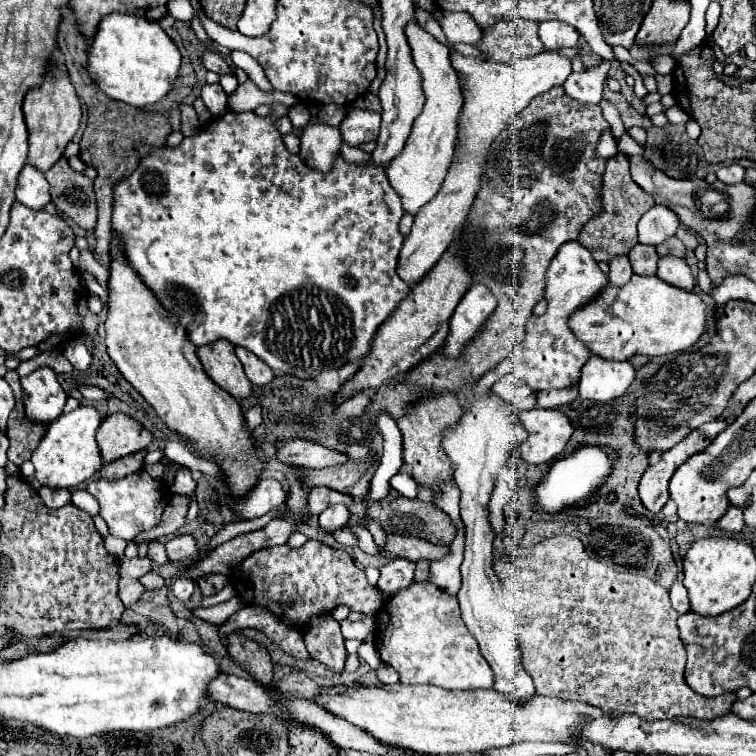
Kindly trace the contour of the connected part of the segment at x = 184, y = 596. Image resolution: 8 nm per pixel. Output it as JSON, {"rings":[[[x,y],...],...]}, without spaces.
{"rings":[[[179,577],[175,583],[173,583],[173,595],[181,601],[189,601],[191,593],[193,593],[195,585],[191,579],[185,579],[185,577]]]}

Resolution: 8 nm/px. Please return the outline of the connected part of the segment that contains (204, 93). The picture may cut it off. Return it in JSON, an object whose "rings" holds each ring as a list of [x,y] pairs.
{"rings":[[[205,83],[201,87],[201,99],[205,101],[205,105],[213,117],[223,117],[223,113],[227,113],[227,109],[225,109],[227,107],[227,95],[221,89],[221,85]]]}

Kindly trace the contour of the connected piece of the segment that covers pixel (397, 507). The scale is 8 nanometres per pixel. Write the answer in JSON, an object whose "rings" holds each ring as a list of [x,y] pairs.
{"rings":[[[387,495],[381,501],[369,501],[367,507],[369,507],[367,509],[367,517],[373,519],[375,523],[379,523],[385,533],[419,537],[423,541],[437,543],[437,545],[451,545],[451,541],[455,537],[451,521],[433,503],[425,503],[421,499],[405,499],[405,497],[391,497],[391,495]]]}

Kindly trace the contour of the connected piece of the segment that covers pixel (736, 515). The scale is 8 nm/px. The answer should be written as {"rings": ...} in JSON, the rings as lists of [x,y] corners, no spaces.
{"rings":[[[731,507],[717,523],[717,529],[725,533],[739,533],[743,529],[743,509],[741,507]]]}

